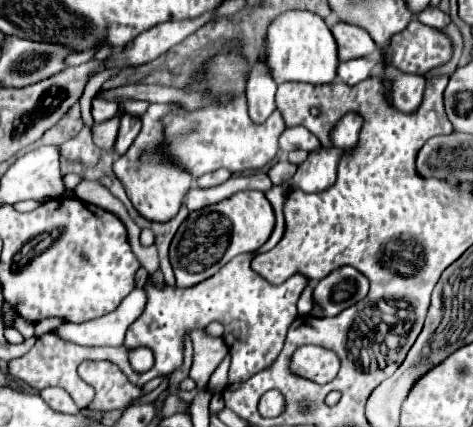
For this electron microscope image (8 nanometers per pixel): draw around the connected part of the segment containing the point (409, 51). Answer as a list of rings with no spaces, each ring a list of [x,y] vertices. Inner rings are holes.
[[[412,20],[402,32],[394,34],[394,36],[390,38],[388,48],[390,48],[390,56],[380,58],[380,62],[378,62],[378,66],[382,68],[382,70],[380,70],[380,78],[382,78],[384,94],[386,94],[384,98],[386,98],[388,102],[392,102],[392,80],[386,76],[386,68],[388,68],[388,66],[394,66],[396,70],[400,70],[400,72],[404,72],[404,74],[424,76],[426,72],[430,72],[430,70],[446,64],[446,62],[452,58],[452,52],[454,52],[452,40],[448,38],[448,34],[444,34],[444,32],[438,30],[438,28],[426,26],[426,24],[422,24],[420,20]]]

